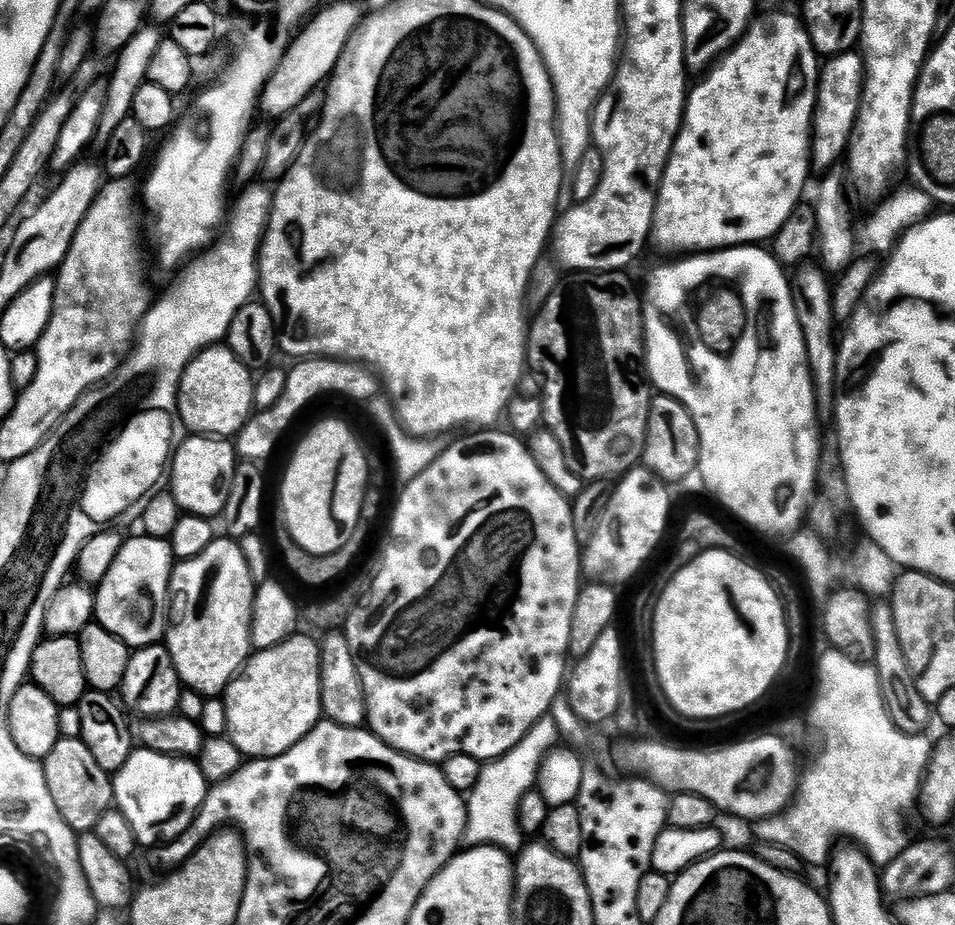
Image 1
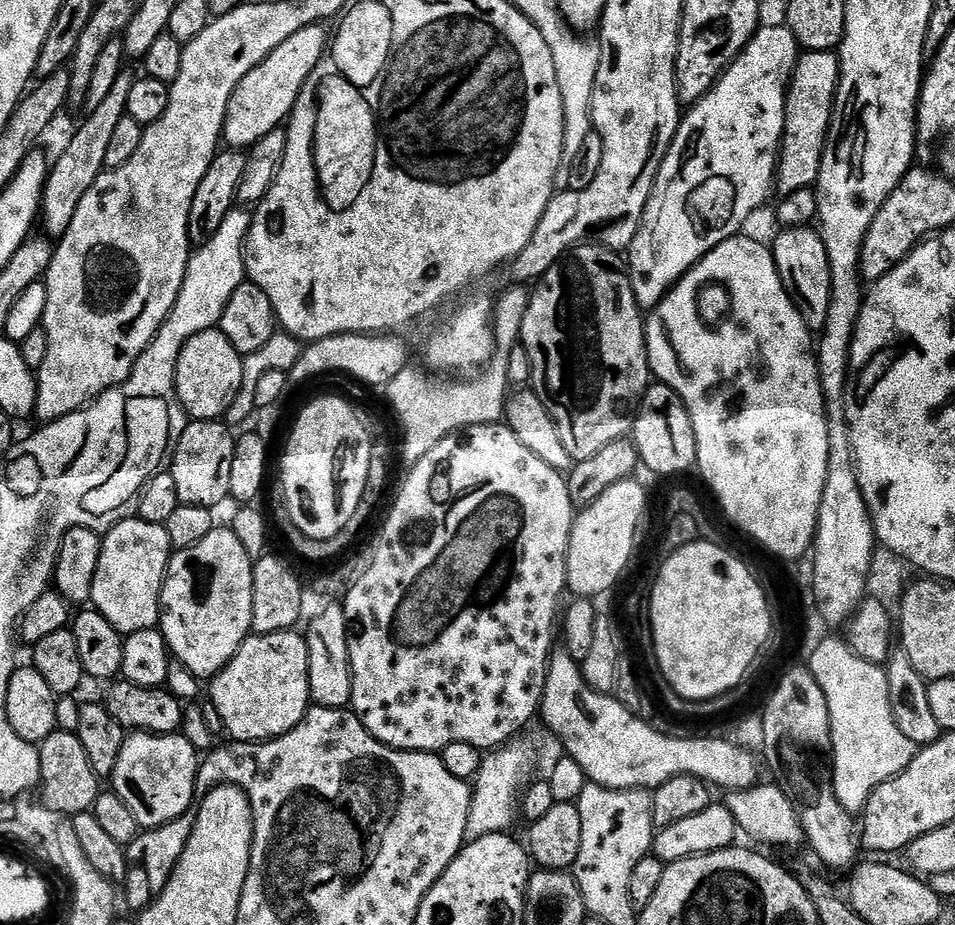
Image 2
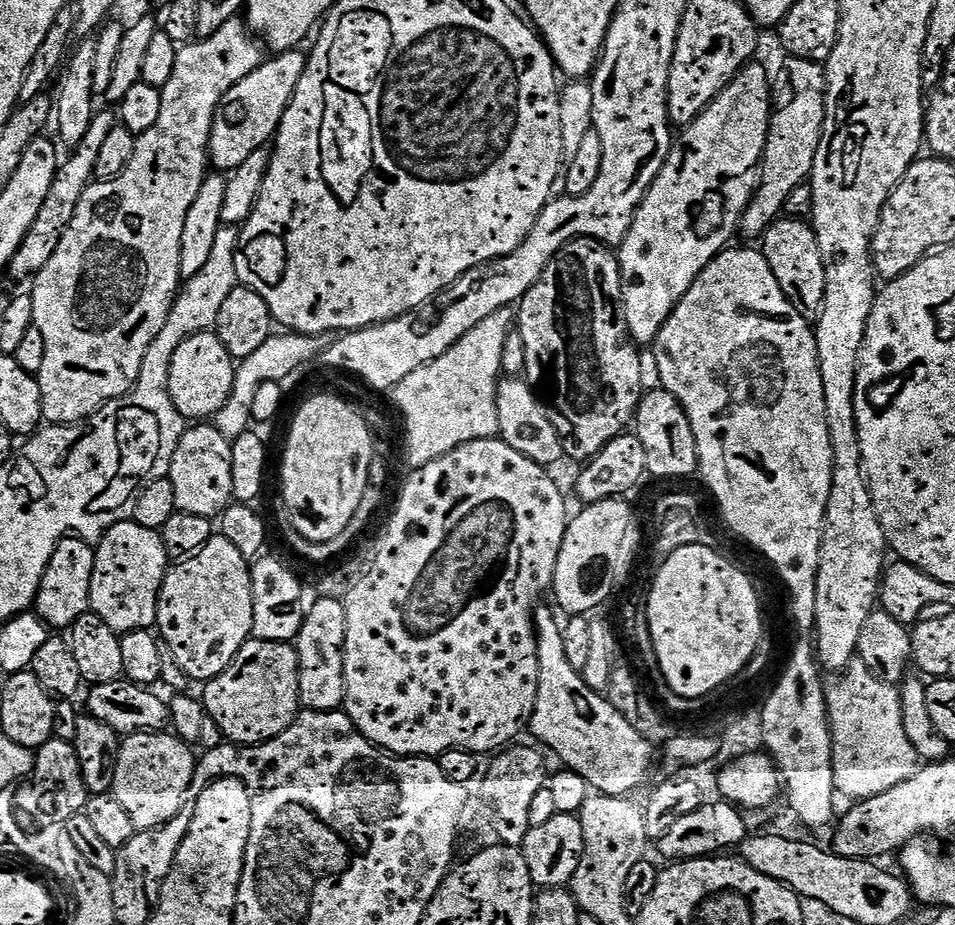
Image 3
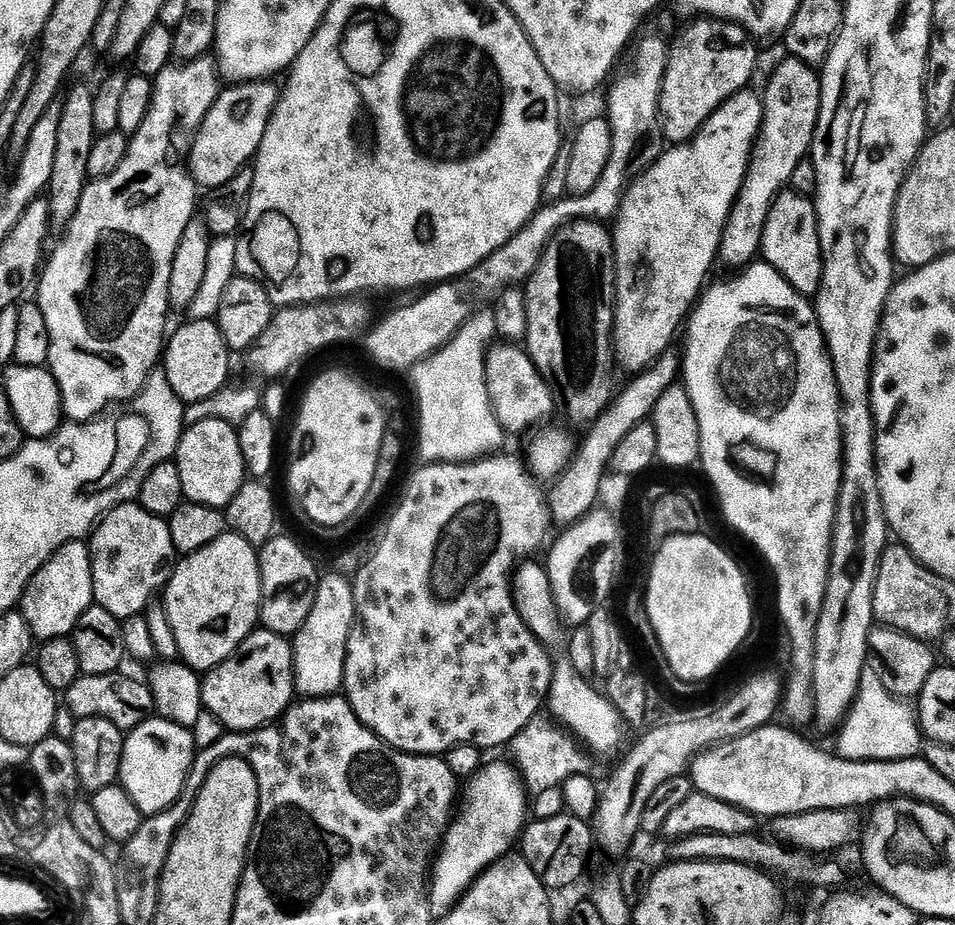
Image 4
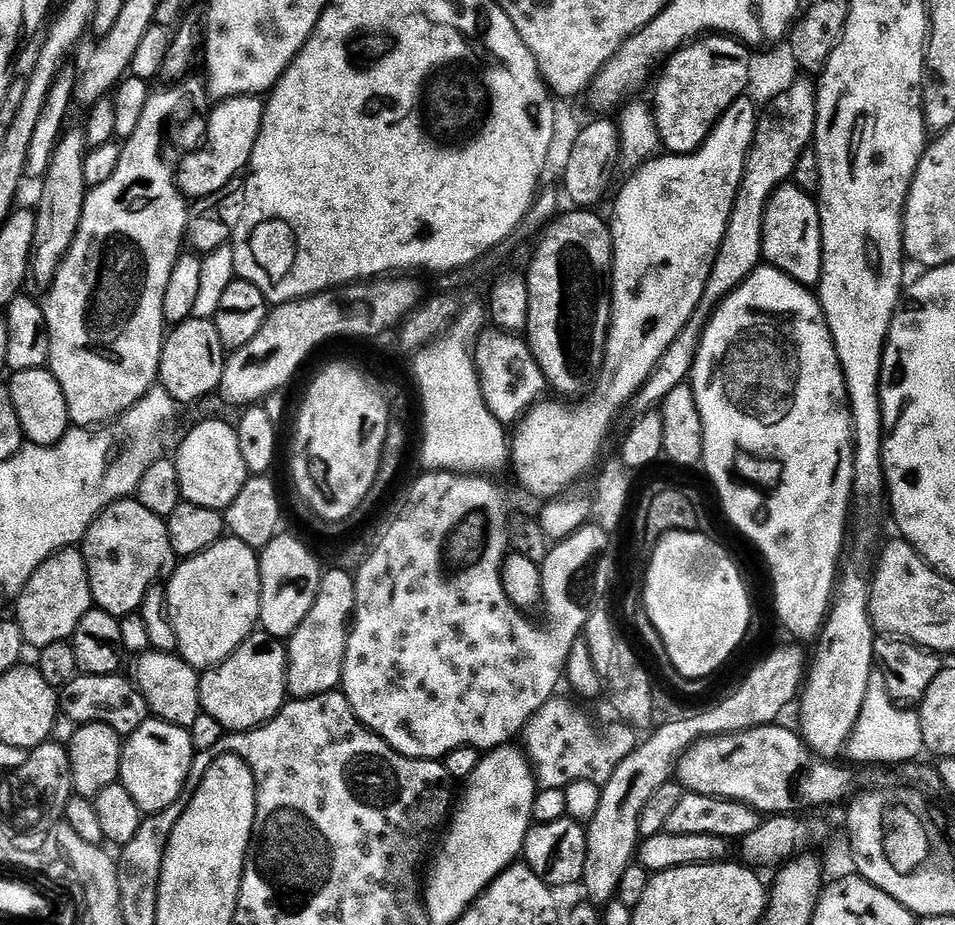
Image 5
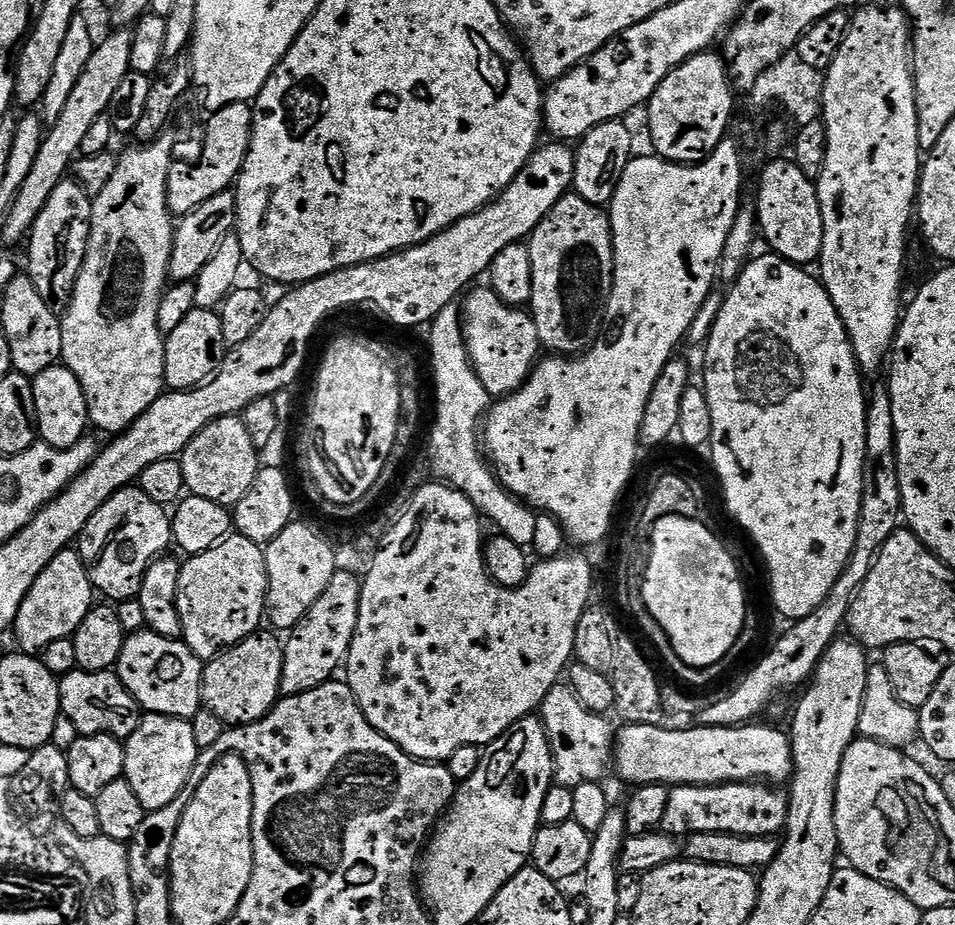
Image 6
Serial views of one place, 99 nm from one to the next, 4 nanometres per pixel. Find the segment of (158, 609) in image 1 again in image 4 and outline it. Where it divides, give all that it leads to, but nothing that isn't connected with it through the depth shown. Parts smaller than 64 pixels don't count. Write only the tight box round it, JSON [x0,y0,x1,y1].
[90,502,178,622]

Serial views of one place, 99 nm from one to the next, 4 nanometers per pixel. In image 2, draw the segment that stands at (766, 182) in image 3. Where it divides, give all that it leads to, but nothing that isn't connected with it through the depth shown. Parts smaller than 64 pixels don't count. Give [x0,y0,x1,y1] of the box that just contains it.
[775,51,840,197]

